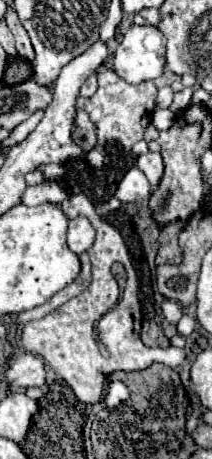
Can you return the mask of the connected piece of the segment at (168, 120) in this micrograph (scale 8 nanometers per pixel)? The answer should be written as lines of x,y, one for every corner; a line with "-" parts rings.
155,110
153,124
157,130
167,130
175,122
175,114
171,110

